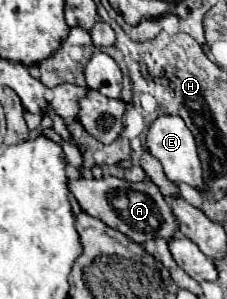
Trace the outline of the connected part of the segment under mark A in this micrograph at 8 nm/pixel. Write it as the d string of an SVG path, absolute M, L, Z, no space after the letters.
M80 177L74 181L68 181L68 185L74 197L78 199L80 207L88 215L104 221L108 227L124 233L128 239L136 241L138 245L156 237L162 237L166 241L176 237L178 221L154 183L130 183L118 177L102 177L102 179Z

